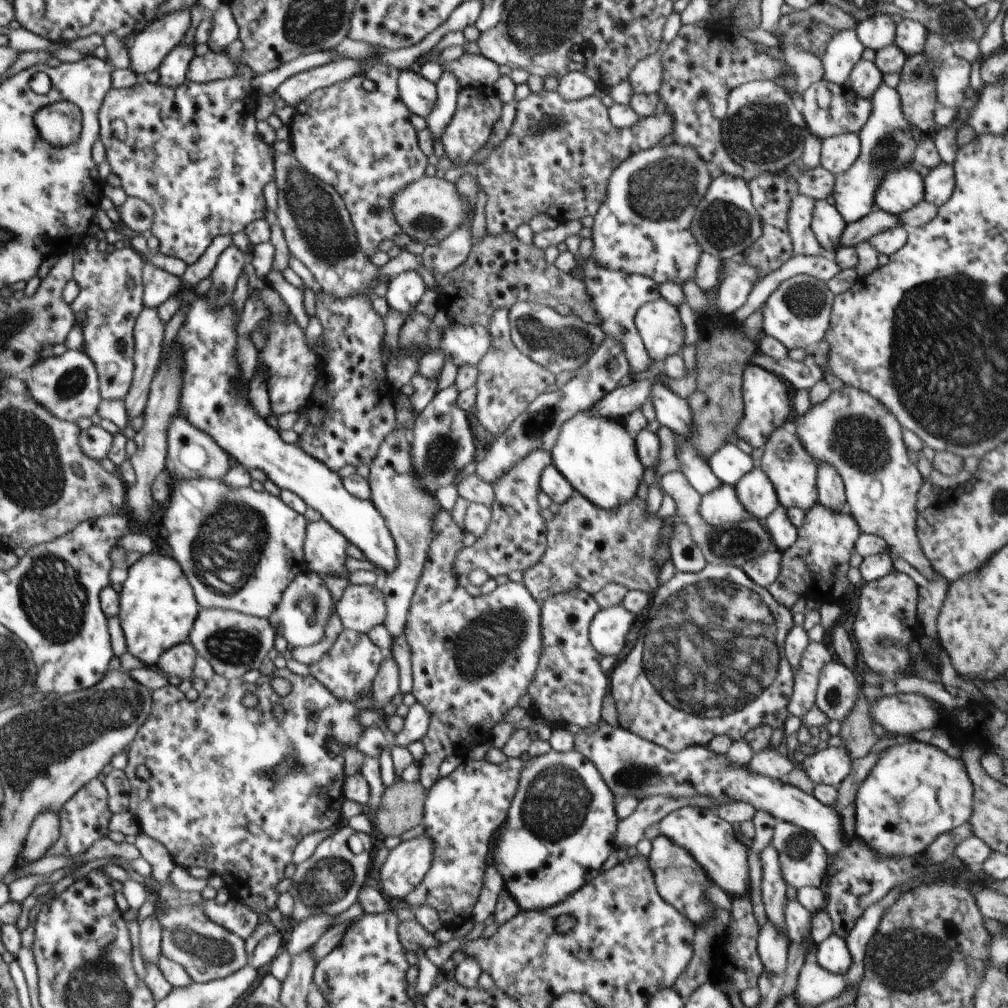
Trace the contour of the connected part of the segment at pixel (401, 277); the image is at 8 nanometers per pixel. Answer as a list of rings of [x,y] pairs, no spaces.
[[[406,271],[388,280],[385,297],[390,308],[407,316],[420,302],[426,289],[427,286],[418,271]]]

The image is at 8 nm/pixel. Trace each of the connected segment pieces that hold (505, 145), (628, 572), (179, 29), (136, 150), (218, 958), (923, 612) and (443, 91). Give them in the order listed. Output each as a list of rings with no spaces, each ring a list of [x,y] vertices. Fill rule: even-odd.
[[[546,90],[538,94],[531,92],[524,100],[519,100],[516,112],[507,138],[476,170],[480,189],[488,197],[485,217],[490,235],[499,235],[504,231],[516,233],[520,225],[528,225],[536,214],[548,214],[559,223],[580,220],[584,216],[594,217],[606,198],[612,171],[639,150],[655,147],[664,136],[672,134],[675,123],[674,117],[665,111],[643,117],[631,127],[619,129],[612,124],[608,109],[598,94],[570,102],[564,100],[557,91]]]
[[[575,492],[560,505],[558,514],[547,526],[547,547],[535,567],[523,572],[523,585],[542,606],[552,595],[583,590],[595,595],[608,583],[627,586],[648,594],[655,594],[660,567],[654,560],[663,519],[644,514],[646,502],[636,496],[617,509],[598,508],[590,500]]]
[[[182,9],[152,20],[143,31],[133,34],[127,48],[129,68],[138,76],[158,70],[166,54],[174,50],[188,32],[190,10]]]
[[[234,57],[233,62],[237,71],[228,78],[218,79],[207,83],[194,83],[186,80],[180,86],[169,87],[162,84],[149,83],[148,81],[140,80],[132,88],[116,89],[112,88],[106,96],[103,108],[100,111],[100,140],[105,146],[107,160],[110,164],[111,172],[116,173],[121,180],[121,187],[125,190],[128,197],[138,197],[145,200],[155,212],[155,217],[152,223],[151,233],[153,234],[153,244],[158,245],[159,252],[166,256],[174,256],[180,258],[187,265],[194,264],[206,252],[206,249],[214,238],[218,235],[230,235],[244,231],[244,228],[253,220],[265,218],[267,212],[266,201],[262,189],[268,182],[275,180],[275,157],[271,145],[264,143],[260,136],[246,136],[244,134],[244,126],[246,126],[246,118],[248,112],[248,94],[244,90],[244,82],[242,80],[250,80],[252,72],[250,67],[240,58]],[[114,122],[122,122],[124,124],[124,136],[126,138],[118,138],[112,124]]]
[[[156,906],[154,914],[162,929],[161,954],[183,966],[193,982],[223,979],[247,966],[243,937],[210,920],[201,906]]]
[[[893,558],[892,560],[894,569],[906,573],[916,581],[919,590],[917,618],[923,624],[926,636],[937,638],[937,618],[944,604],[949,582],[936,572],[932,579],[927,579],[903,558]]]
[[[443,71],[440,80],[435,85],[437,101],[425,121],[433,138],[435,155],[440,159],[446,153],[441,138],[456,112],[457,96],[461,86],[454,74],[446,71]]]

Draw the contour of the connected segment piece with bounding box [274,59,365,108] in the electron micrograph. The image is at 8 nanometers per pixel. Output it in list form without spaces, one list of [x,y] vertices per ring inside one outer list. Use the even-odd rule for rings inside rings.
[[[338,59],[287,78],[274,92],[295,107],[318,89],[348,80],[364,71],[365,60]]]

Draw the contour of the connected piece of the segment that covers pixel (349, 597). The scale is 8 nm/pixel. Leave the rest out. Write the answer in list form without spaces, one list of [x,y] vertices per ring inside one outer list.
[[[349,584],[335,604],[335,611],[344,629],[367,633],[385,621],[385,594],[375,585]]]

